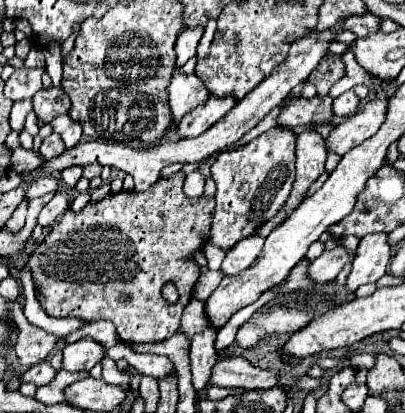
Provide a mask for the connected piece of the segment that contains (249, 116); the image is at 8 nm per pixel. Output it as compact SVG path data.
M335 24L335 28L329 28L327 32L313 32L309 36L303 36L303 38L295 40L295 44L291 44L291 48L289 48L287 60L283 60L283 64L279 64L279 68L275 68L275 72L267 80L263 80L263 84L259 84L259 88L255 88L255 92L251 92L251 96L239 100L239 104L235 104L235 108L231 112L227 112L227 116L223 116L223 120L219 120L219 124L215 124L215 128L203 132L203 136L197 136L197 138L191 138L191 140L179 140L179 142L171 142L171 144L159 144L159 146L153 146L153 148L131 148L127 144L107 144L107 142L101 142L101 140L79 142L79 144L67 148L63 154L47 160L33 174L35 174L35 178L51 176L53 172L61 172L69 166L87 166L87 164L93 164L97 160L99 164L115 166L115 168L131 174L135 178L135 192L143 192L151 184L157 182L159 172L167 164L201 162L201 160L205 160L219 150L223 150L225 146L235 144L237 140L241 140L251 128L255 128L271 112L273 106L283 102L283 98L301 80L309 78L309 74L315 70L319 60L327 54L329 42L339 32L343 32L343 28L341 28L341 24Z

